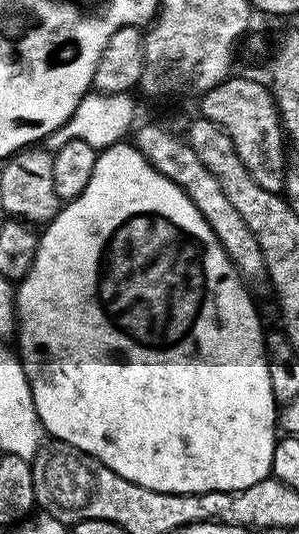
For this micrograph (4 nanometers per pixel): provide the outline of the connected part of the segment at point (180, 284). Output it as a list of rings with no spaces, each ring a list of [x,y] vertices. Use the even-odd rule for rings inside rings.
[[[129,141],[117,142],[101,151],[96,168],[92,168],[88,188],[65,203],[57,216],[45,223],[38,240],[36,260],[28,276],[16,286],[16,353],[30,385],[32,404],[36,404],[36,416],[42,421],[43,431],[51,439],[72,444],[85,454],[93,454],[112,468],[112,472],[124,476],[124,480],[132,480],[132,484],[165,494],[233,494],[271,477],[276,423],[280,414],[274,401],[272,380],[268,380],[264,329],[246,289],[247,283],[227,259],[220,240],[216,240],[216,232],[208,228],[208,220],[200,216],[200,208],[188,200],[180,187],[172,184],[168,176],[160,176],[160,172],[156,172],[156,168],[152,168],[152,164],[148,164],[145,156]]]

